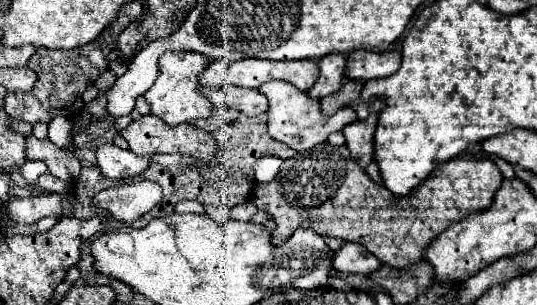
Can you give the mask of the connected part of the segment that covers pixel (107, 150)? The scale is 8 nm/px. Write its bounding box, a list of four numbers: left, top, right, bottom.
[98,144,150,180]

